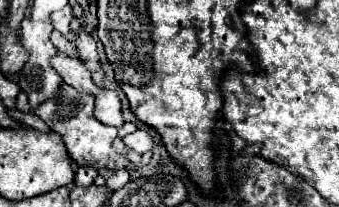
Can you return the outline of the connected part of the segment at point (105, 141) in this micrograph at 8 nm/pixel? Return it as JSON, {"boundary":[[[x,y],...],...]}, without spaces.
{"boundary":[[[63,85],[59,95],[41,107],[37,107],[33,113],[37,113],[55,133],[63,137],[63,143],[71,155],[71,159],[81,167],[93,167],[93,169],[125,169],[129,161],[121,153],[113,149],[113,141],[117,137],[115,127],[107,127],[93,115],[93,95],[81,95],[77,89]]]}

